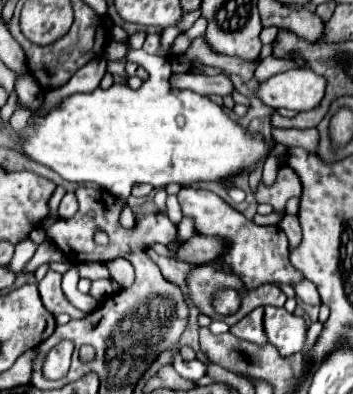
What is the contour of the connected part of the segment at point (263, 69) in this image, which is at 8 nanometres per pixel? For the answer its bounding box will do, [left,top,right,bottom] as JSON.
[255,56,301,82]

